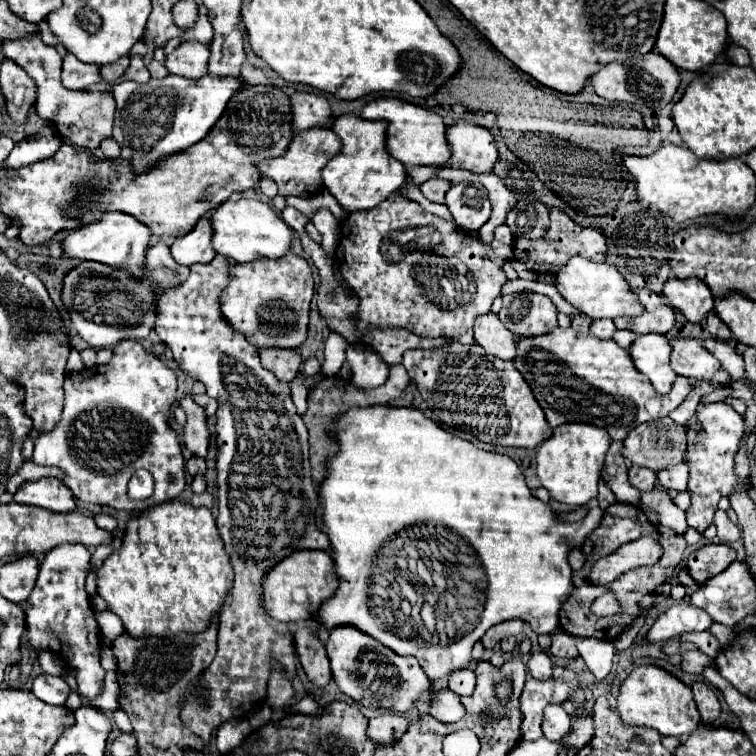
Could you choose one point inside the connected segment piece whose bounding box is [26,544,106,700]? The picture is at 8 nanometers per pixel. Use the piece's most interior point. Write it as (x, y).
(59, 607)

